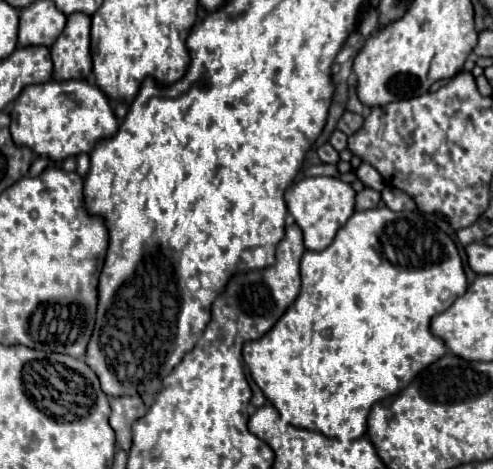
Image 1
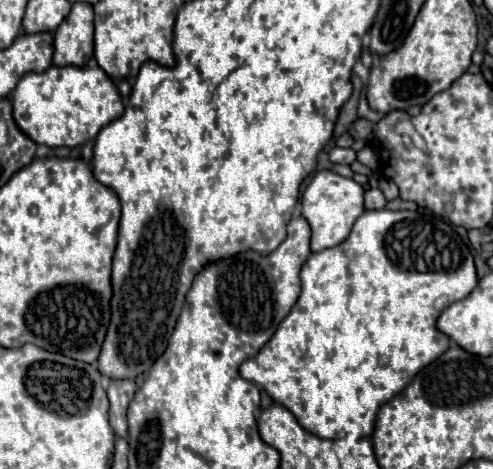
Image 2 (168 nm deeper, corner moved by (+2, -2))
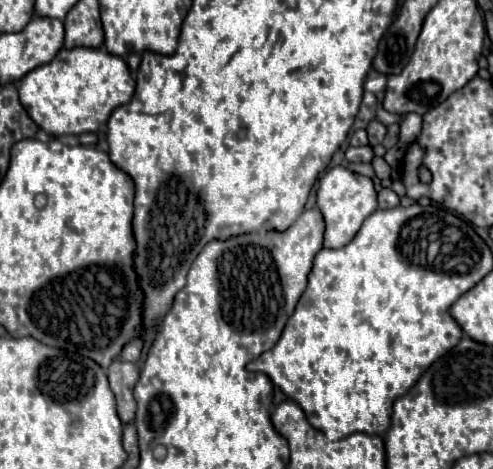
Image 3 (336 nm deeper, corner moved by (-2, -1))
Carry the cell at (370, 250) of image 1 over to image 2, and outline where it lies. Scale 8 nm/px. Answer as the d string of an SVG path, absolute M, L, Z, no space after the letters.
M365 210L353 224L351 234L347 236L345 242L341 242L339 246L321 250L319 254L311 254L309 260L303 264L301 268L301 282L303 282L303 292L299 296L299 300L295 302L295 306L291 308L289 316L279 324L279 328L275 330L273 338L259 350L259 354L253 360L245 360L239 366L239 372L245 380L255 382L259 386L265 388L265 392L279 402L281 406L285 406L295 418L297 422L311 434L319 436L319 438L327 438L327 440L337 440L337 438L369 438L373 432L373 424L375 424L375 414L381 408L381 404L385 404L387 400L391 400L393 396L397 396L411 380L413 376L423 370L427 364L435 362L447 348L449 348L449 338L445 334L441 334L435 326L439 314L457 300L463 300L465 296L471 294L471 290L477 286L477 272L475 272L475 264L473 264L473 256L467 248L467 244L459 238L459 234L453 230L451 224L447 224L441 218L427 212L427 210L415 210L415 212L393 212L393 210Z

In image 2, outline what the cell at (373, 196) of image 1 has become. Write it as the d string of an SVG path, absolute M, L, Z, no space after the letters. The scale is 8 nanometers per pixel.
M369 188L365 192L365 210L377 210L377 208L383 208L385 204L387 200L379 188Z

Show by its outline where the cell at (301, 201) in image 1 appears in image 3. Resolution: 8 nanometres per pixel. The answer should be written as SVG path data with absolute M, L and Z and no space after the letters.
M333 167L323 173L319 179L317 191L317 207L325 217L325 247L343 247L347 245L355 233L359 231L361 223L377 209L377 191L369 177L349 171L347 167Z

